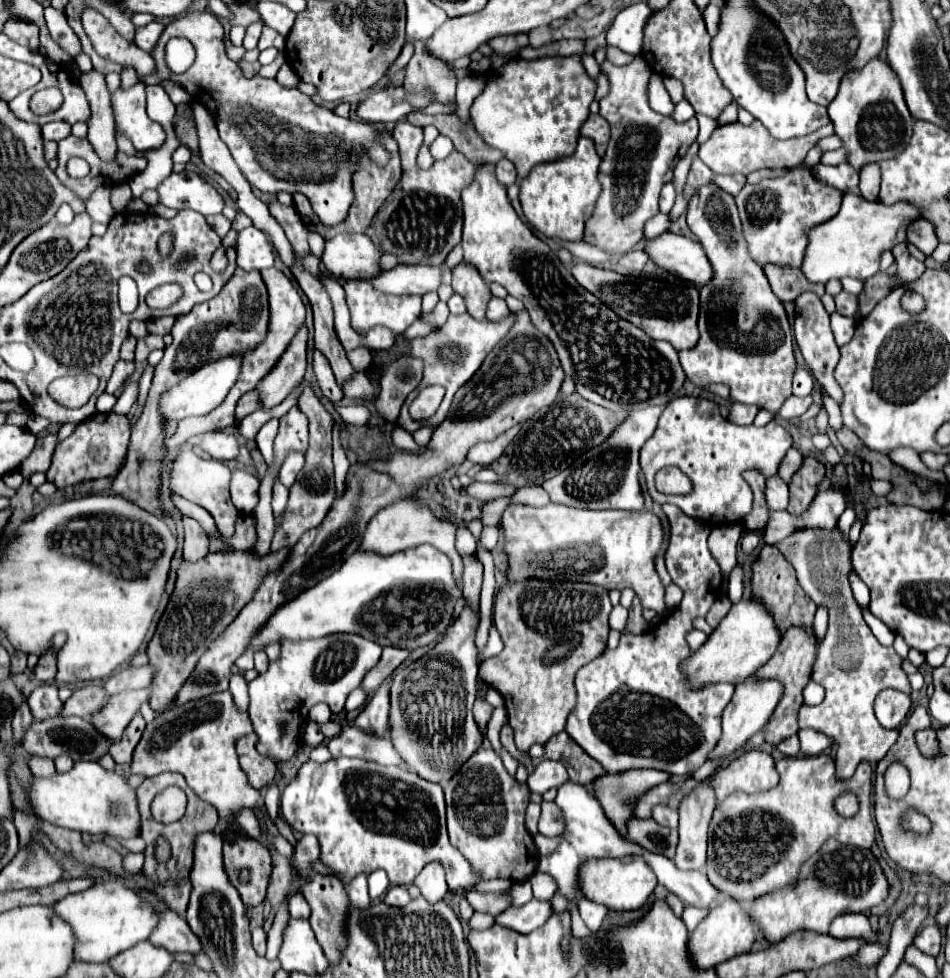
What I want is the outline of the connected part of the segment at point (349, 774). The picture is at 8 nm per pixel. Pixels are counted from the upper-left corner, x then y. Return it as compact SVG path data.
M333 758L325 764L305 762L281 796L281 812L297 832L315 834L321 846L321 862L331 868L347 886L357 874L371 874L383 868L391 884L409 886L429 862L443 862L447 868L447 884L451 890L471 890L483 878L473 870L469 860L451 846L445 828L445 800L443 788L435 782L423 780L407 768L379 766L359 758Z

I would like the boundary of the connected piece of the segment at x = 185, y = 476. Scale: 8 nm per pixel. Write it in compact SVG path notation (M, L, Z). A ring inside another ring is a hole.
M183 450L179 458L173 464L173 474L171 474L171 490L199 506L203 506L217 524L217 530L225 540L229 540L235 534L235 522L239 518L239 510L233 506L231 496L229 496L229 478L231 470L219 462L219 460L203 460L199 458L193 450Z

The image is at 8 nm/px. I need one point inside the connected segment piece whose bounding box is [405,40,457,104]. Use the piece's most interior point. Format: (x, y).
(425, 70)

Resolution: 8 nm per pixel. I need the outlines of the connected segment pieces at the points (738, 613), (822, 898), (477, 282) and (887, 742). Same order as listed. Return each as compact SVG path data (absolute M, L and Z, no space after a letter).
M759 598L739 600L731 606L729 614L719 622L707 642L691 654L691 660L683 664L683 672L691 680L691 686L703 686L709 682L739 684L753 676L777 650L781 632L773 618L773 612Z
M827 840L811 860L803 864L799 884L783 892L771 892L761 896L751 906L751 916L765 932L765 938L773 944L795 930L815 930L827 932L831 920L845 912L867 912L887 900L891 884L883 868L871 850L841 844L837 840Z
M461 262L455 270L453 270L453 290L457 294L461 294L467 302L467 312L477 318L483 320L485 318L485 308L487 308L487 300L491 298L489 292L489 284L481 278L481 274L467 262Z
M799 530L779 542L775 548L793 564L799 584L815 604L829 606L829 628L819 646L819 656L811 680L825 688L825 700L819 706L801 706L799 726L827 734L837 744L835 766L839 778L847 780L855 774L859 762L881 760L897 742L899 730L883 728L873 714L873 700L885 688L911 694L907 674L901 668L901 656L893 648L885 648L871 634L859 606L853 600L847 574L851 570L851 550L839 530Z

